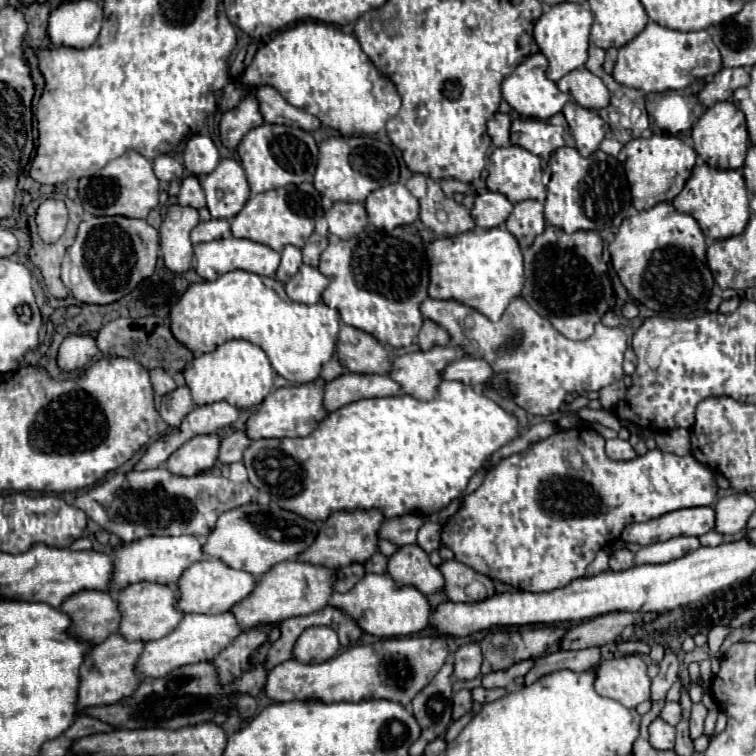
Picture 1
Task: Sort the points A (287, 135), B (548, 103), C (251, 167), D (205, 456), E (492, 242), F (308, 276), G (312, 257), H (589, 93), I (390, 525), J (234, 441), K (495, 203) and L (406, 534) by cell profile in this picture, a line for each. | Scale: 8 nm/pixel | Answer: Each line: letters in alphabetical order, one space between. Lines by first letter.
A C
B
D
E
F
G
H
I L
J
K

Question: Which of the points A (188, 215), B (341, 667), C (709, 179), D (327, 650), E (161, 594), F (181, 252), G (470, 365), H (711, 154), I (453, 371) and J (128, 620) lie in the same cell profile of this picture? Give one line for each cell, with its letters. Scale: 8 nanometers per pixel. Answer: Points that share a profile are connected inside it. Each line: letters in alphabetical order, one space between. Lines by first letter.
A F
B
C
D
E J
G I
H

